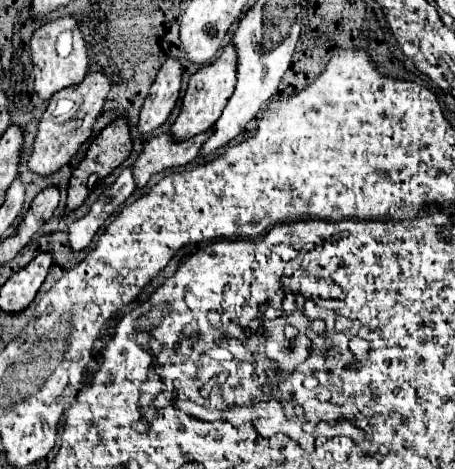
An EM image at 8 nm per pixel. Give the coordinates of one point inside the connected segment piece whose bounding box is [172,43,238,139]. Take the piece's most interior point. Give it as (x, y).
(209, 89)

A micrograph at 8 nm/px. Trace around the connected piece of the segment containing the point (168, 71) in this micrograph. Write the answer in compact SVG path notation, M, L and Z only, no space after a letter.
M168 57L166 63L160 67L156 81L150 87L150 93L140 111L140 123L138 123L140 133L152 133L168 119L180 97L180 83L182 83L182 65L176 57Z

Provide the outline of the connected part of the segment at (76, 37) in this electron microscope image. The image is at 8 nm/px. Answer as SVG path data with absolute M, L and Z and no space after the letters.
M62 15L54 21L46 21L44 25L40 25L32 35L30 49L34 61L34 91L42 99L50 99L56 91L80 83L84 79L84 73L88 71L88 47L76 15Z

